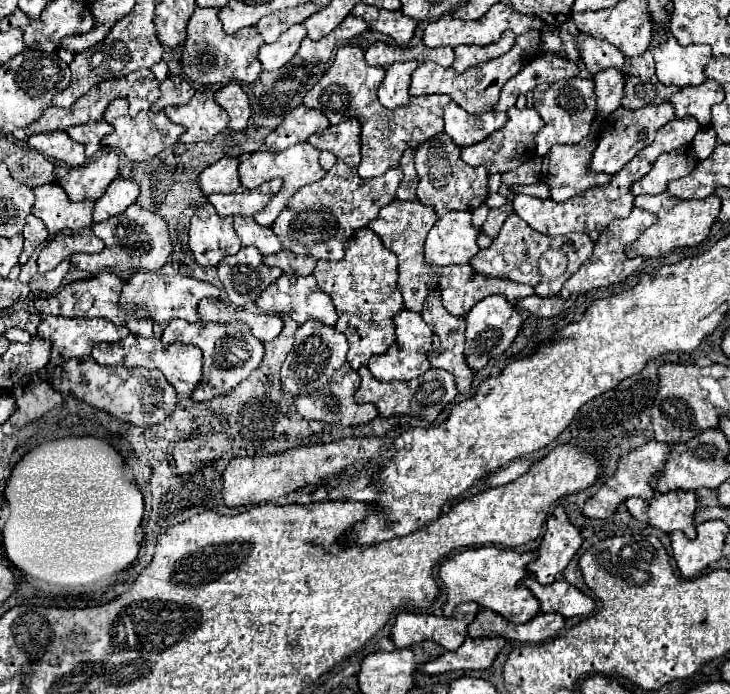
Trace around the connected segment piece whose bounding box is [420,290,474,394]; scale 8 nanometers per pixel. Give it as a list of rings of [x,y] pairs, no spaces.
[[[432,290],[426,298],[426,304],[422,308],[422,320],[432,328],[434,340],[432,340],[432,348],[428,354],[428,362],[432,368],[442,368],[450,374],[454,374],[456,378],[456,386],[460,394],[468,394],[470,386],[472,386],[472,378],[474,378],[474,370],[466,364],[464,360],[464,332],[466,332],[466,320],[462,316],[454,316],[450,314],[444,306],[442,306],[442,298],[438,294],[438,290]]]

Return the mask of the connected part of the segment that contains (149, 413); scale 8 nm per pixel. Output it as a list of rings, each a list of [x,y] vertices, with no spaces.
[[[84,356],[78,360],[68,360],[56,368],[52,376],[52,386],[60,390],[60,386],[68,388],[80,400],[120,418],[134,426],[154,426],[162,422],[176,408],[176,392],[170,388],[162,372],[144,370],[144,368],[98,368],[92,356]]]

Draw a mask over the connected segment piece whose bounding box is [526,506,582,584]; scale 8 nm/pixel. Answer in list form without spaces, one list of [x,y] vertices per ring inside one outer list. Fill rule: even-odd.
[[[562,506],[546,520],[544,534],[538,546],[538,558],[526,568],[540,584],[550,584],[568,566],[578,548],[582,546],[582,536],[574,528]]]

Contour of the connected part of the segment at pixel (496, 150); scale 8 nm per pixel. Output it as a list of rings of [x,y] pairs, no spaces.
[[[510,108],[508,110],[508,122],[504,128],[492,132],[490,136],[486,136],[482,142],[472,144],[462,148],[460,158],[468,164],[468,166],[484,166],[490,174],[494,172],[510,172],[518,166],[522,166],[524,162],[528,162],[530,158],[534,158],[534,136],[536,132],[542,128],[542,118],[534,108]]]

